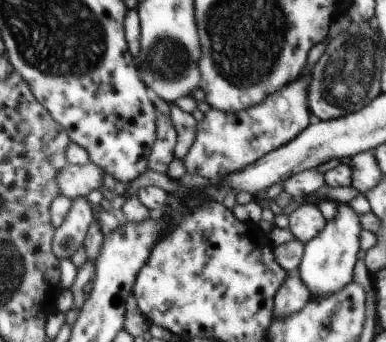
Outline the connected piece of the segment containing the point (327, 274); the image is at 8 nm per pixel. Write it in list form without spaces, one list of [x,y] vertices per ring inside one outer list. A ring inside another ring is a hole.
[[[339,204],[336,217],[327,220],[325,228],[304,244],[304,253],[298,269],[300,279],[310,293],[319,296],[333,294],[353,282],[353,269],[358,261],[362,230],[360,215],[357,215],[349,204]]]

